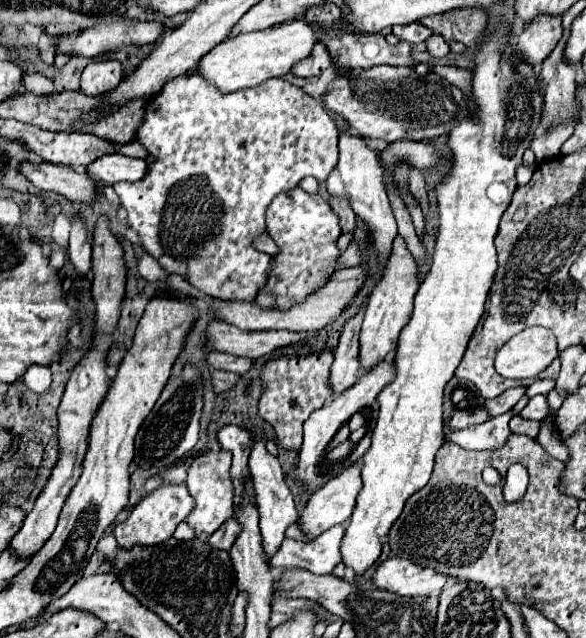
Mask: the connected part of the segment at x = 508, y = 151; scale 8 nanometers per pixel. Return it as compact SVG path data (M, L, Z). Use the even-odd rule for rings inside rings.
M499 21L495 33L491 33L477 55L473 57L473 79L471 79L471 95L467 101L471 103L471 113L457 127L449 131L447 147L453 157L453 167L445 175L443 181L435 187L437 207L439 207L439 227L435 253L431 259L431 267L425 279L419 285L415 295L415 309L411 321L405 325L399 337L399 347L395 351L395 379L383 387L379 393L379 417L373 429L371 449L361 459L361 477L363 487L357 497L355 511L345 527L345 535L341 541L343 565L351 567L355 575L363 575L381 555L381 537L385 537L401 515L405 501L419 491L431 477L433 459L437 449L443 445L443 389L453 377L457 365L461 363L469 339L485 311L485 299L489 287L493 283L493 273L497 271L497 255L493 239L499 229L501 215L509 207L513 191L517 189L515 169L521 165L521 157L529 147L537 121L541 121L541 85L537 85L537 73L525 61L519 65L519 73L513 73L509 61L517 61L515 53L507 53L509 45L509 23Z

